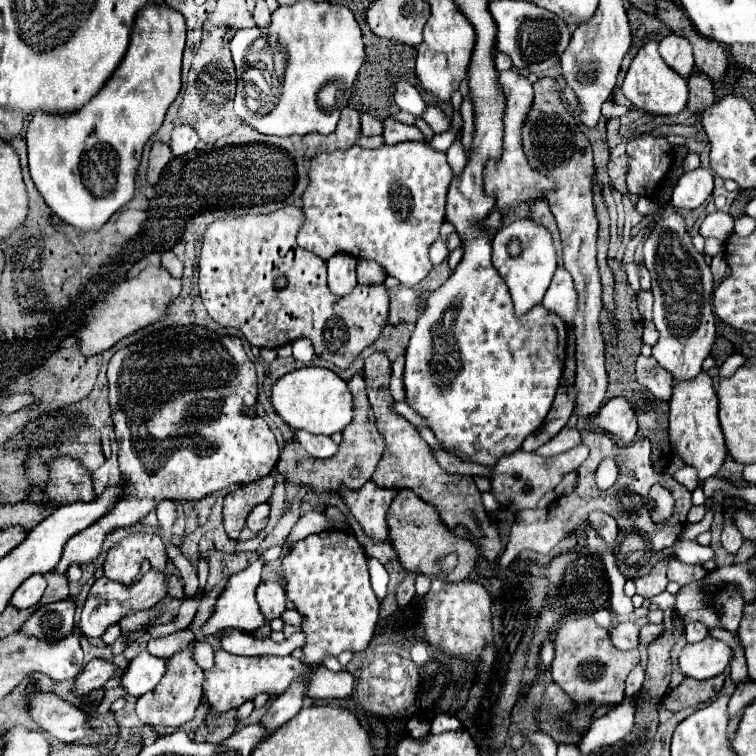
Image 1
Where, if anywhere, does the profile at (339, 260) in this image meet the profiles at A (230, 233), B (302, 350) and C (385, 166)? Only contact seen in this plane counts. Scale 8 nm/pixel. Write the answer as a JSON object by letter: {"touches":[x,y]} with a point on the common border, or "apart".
{"A":{"touches":[329,288]},"B":"apart","C":{"touches":[343,253]}}

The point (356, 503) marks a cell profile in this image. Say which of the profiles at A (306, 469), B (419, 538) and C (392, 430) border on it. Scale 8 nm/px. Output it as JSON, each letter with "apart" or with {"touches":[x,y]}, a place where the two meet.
{"A":{"touches":[353,489]},"B":{"touches":[385,516]},"C":{"touches":[381,485]}}

